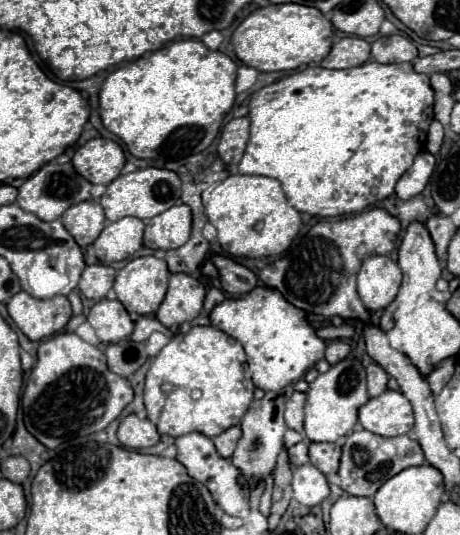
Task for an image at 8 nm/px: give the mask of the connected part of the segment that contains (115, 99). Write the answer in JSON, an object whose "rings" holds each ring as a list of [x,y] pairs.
{"rings":[[[175,40],[171,46],[149,52],[137,60],[111,72],[99,92],[99,114],[103,126],[119,136],[135,158],[145,160],[179,160],[203,152],[219,134],[225,114],[235,102],[237,64],[217,52],[209,50],[201,40]]]}

